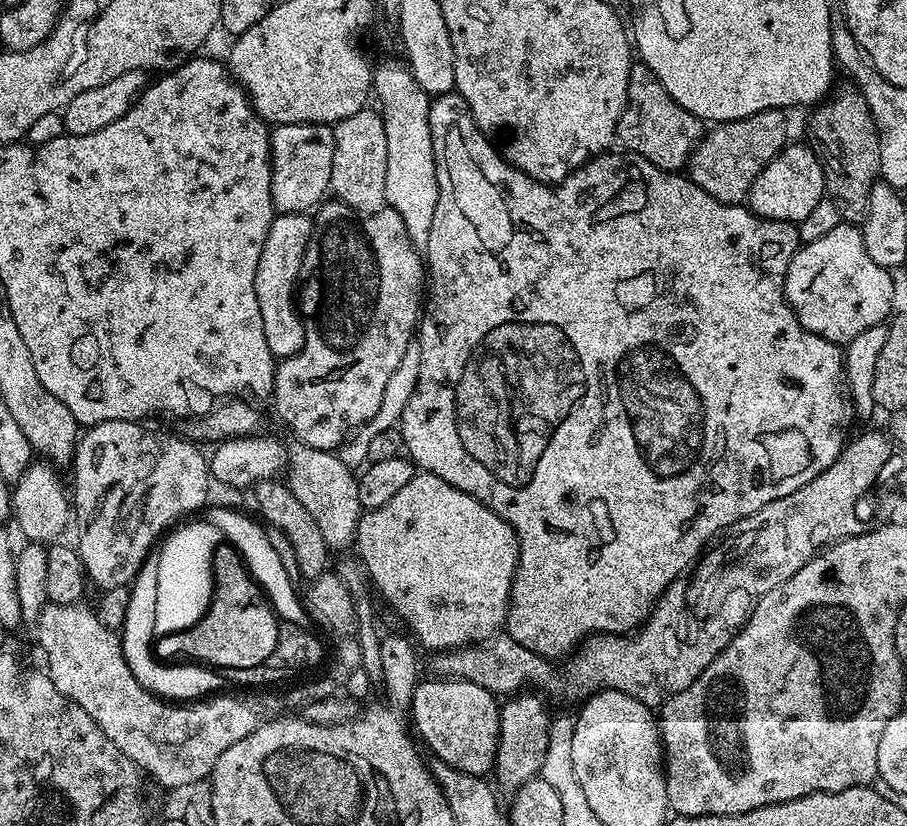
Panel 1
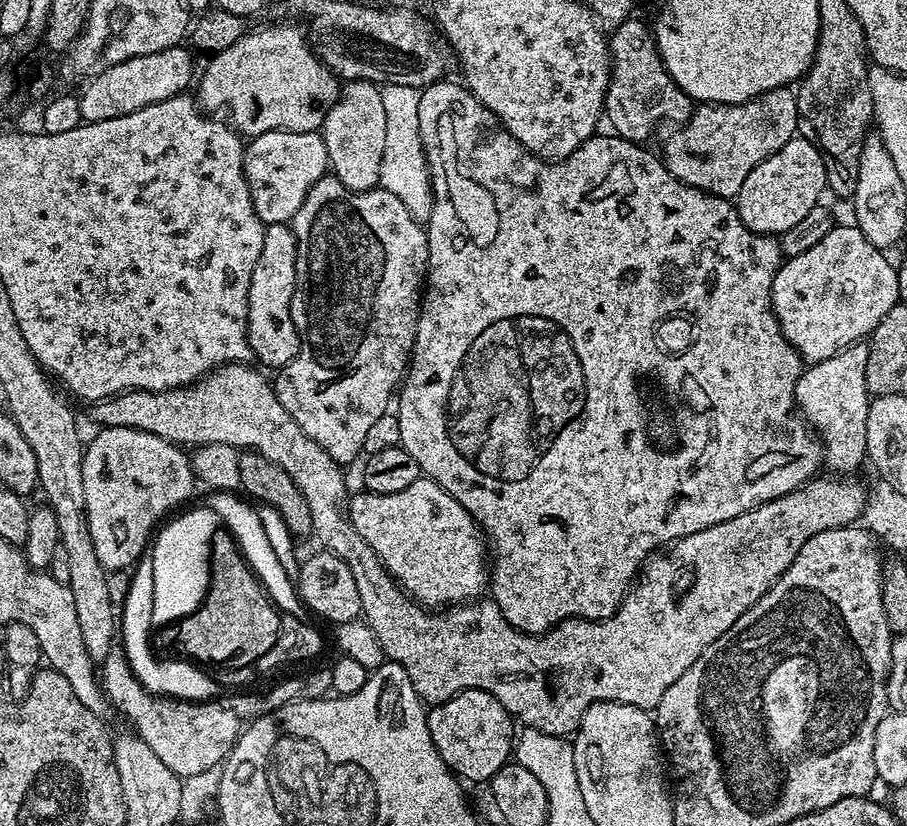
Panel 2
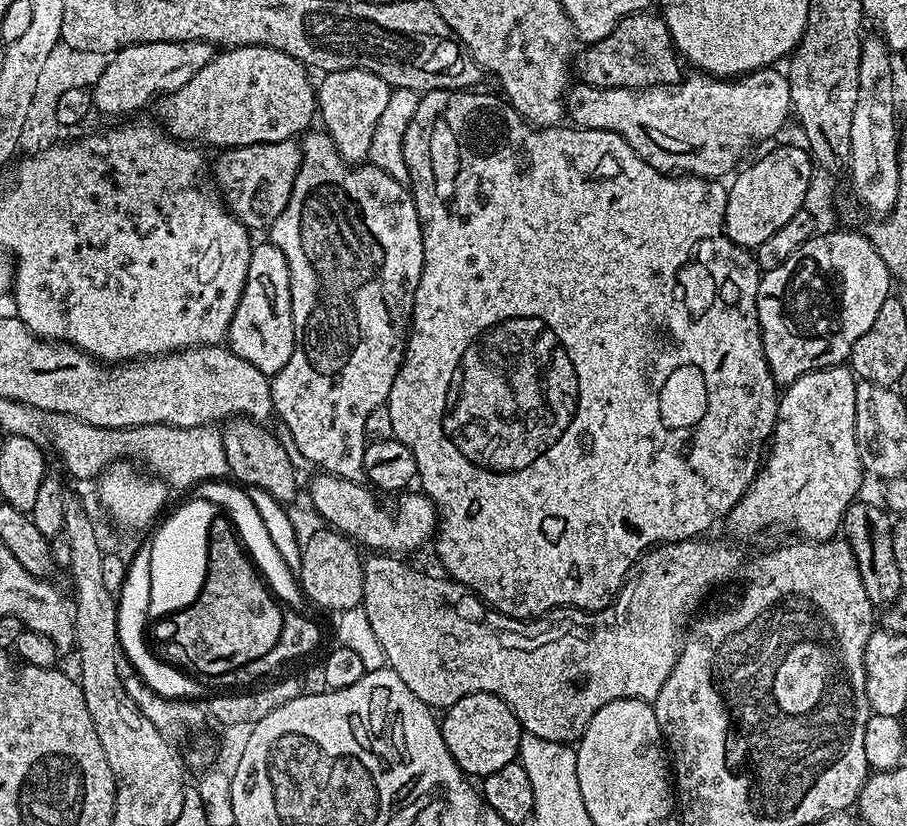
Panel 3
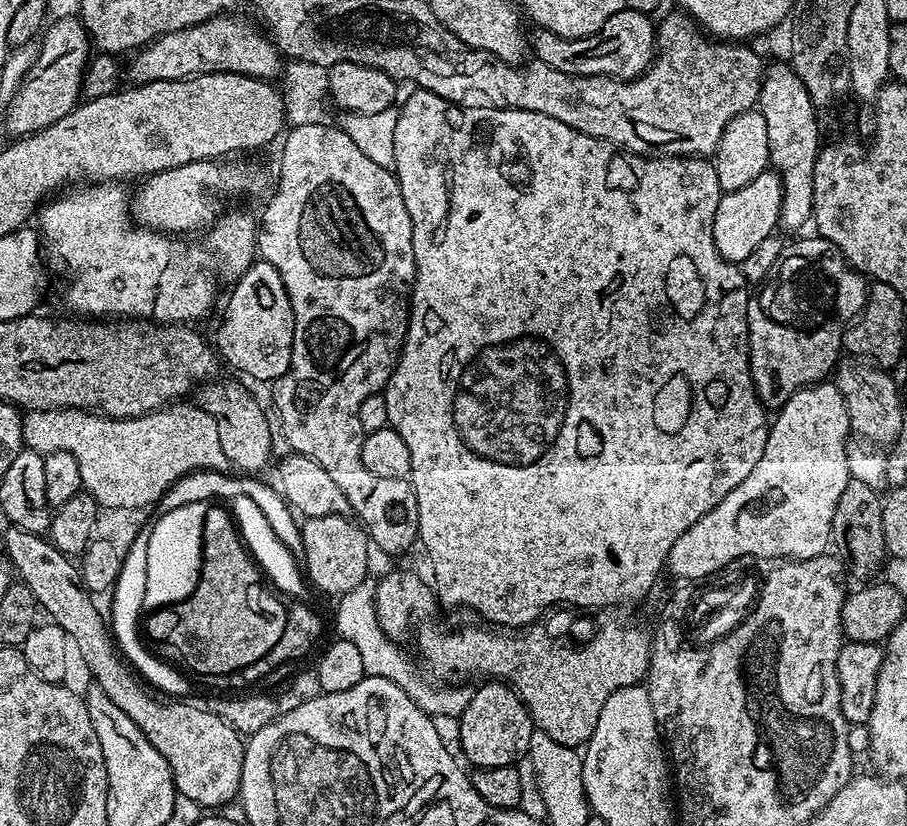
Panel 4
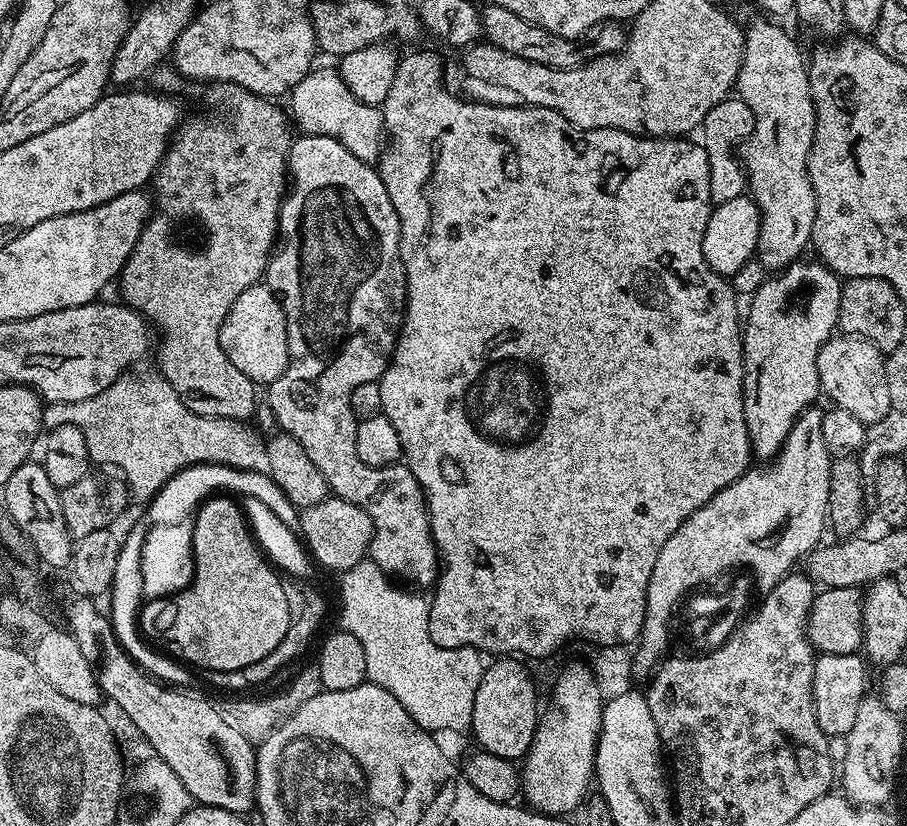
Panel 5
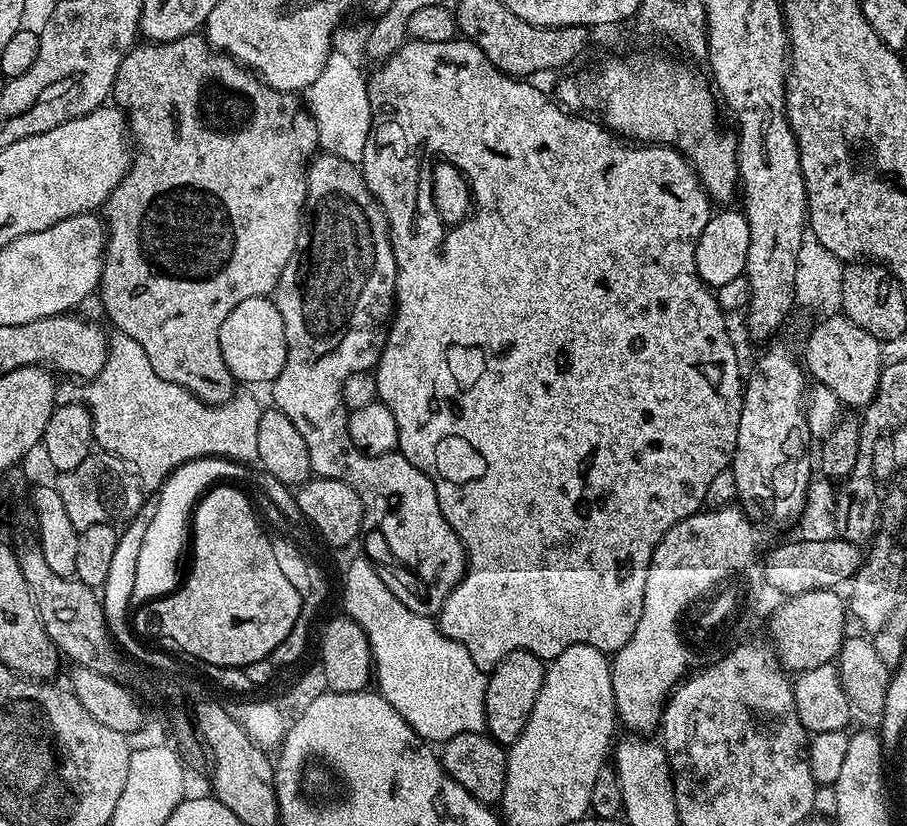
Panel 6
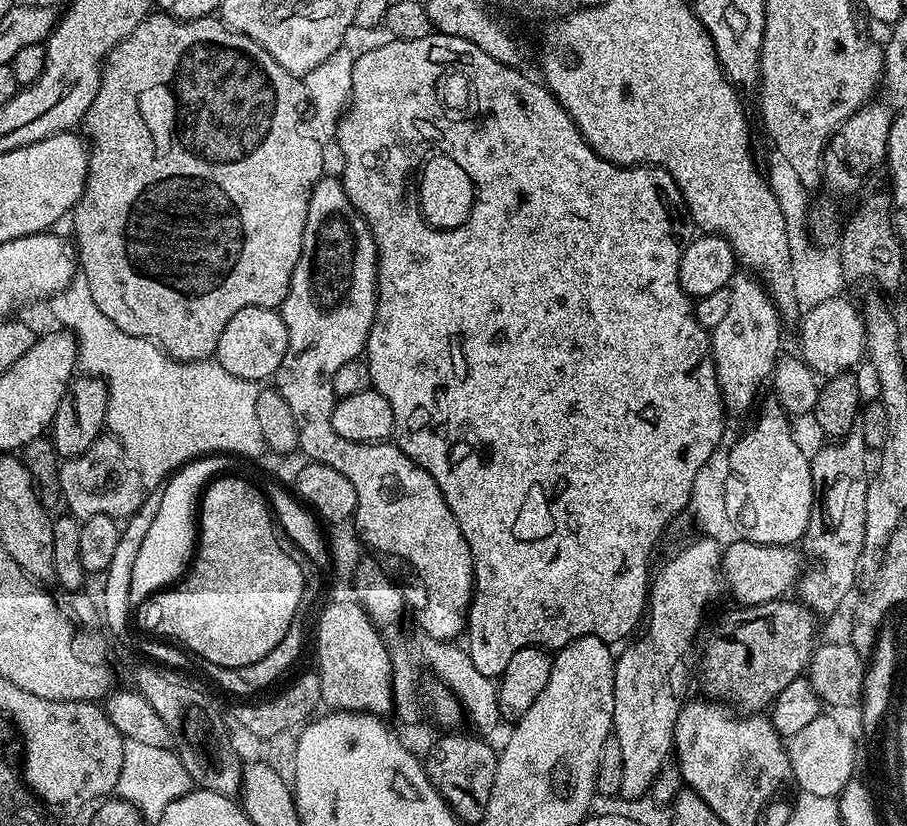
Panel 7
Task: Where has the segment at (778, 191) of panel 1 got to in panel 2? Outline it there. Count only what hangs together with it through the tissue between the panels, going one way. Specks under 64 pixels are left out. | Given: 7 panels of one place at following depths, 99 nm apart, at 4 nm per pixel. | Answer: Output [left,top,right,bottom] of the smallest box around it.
[734,134,828,234]

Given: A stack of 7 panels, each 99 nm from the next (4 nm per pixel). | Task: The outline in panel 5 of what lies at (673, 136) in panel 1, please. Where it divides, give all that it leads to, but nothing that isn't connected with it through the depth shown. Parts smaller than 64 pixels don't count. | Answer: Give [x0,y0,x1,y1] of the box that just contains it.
[480,3,626,68]

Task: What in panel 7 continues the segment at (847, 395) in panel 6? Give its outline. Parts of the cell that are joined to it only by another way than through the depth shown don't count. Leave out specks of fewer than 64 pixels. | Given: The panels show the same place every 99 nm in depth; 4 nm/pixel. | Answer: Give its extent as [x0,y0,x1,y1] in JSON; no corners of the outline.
[800,295,866,377]

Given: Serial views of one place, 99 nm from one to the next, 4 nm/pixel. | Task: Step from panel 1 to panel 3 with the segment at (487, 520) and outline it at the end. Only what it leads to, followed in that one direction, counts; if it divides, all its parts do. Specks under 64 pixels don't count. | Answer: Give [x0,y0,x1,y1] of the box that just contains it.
[308,474,438,554]

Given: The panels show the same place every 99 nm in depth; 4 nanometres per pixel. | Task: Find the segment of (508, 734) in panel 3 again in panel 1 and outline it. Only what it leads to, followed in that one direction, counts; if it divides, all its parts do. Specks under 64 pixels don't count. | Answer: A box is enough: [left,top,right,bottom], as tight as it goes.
[410,679,501,777]

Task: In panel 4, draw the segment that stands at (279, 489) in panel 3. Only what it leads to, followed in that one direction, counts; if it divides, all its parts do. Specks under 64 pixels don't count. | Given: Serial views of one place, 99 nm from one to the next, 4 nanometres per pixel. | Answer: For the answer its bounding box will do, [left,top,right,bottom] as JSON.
[194,378,274,474]

